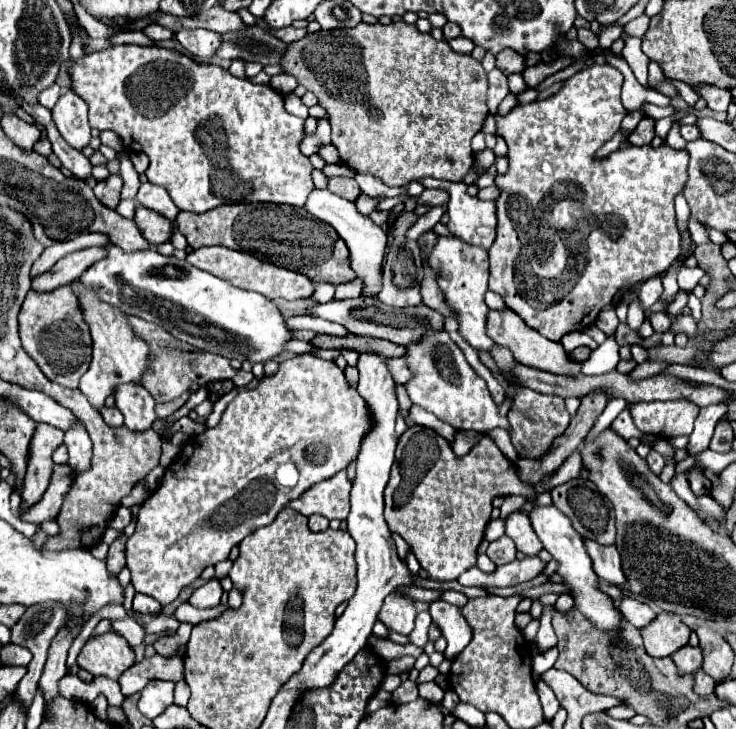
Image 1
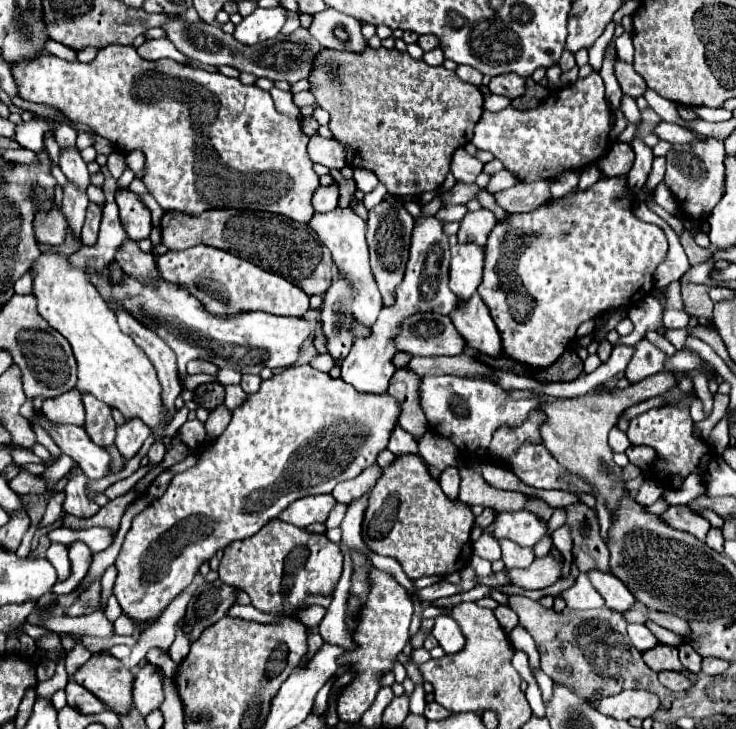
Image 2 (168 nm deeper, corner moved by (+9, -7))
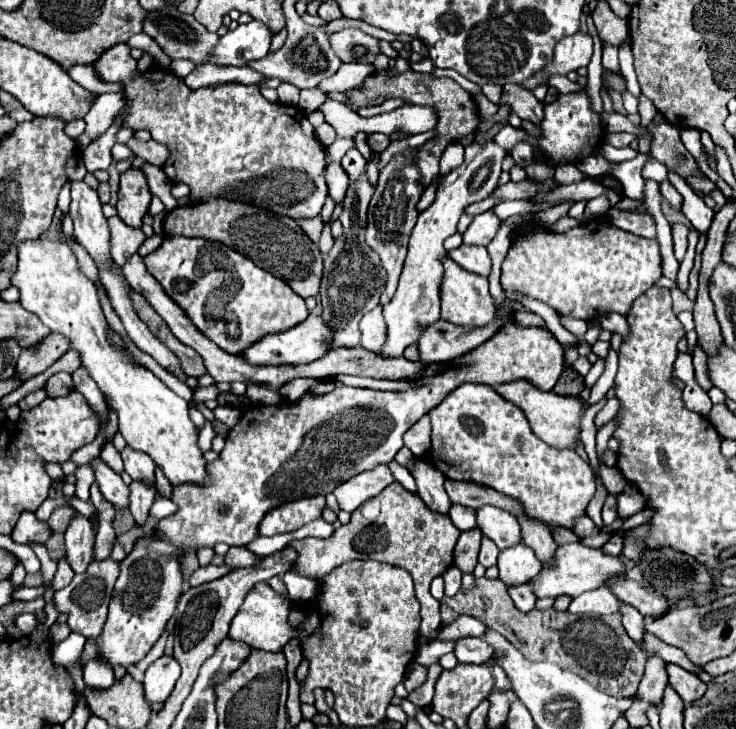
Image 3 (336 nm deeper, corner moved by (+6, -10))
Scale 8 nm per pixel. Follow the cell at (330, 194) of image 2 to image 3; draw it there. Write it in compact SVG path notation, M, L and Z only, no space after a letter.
M313 218L313 220L297 220L297 224L301 228L305 228L305 234L313 240L313 242L319 242L319 236L321 236L321 230L323 230L323 222L321 218Z

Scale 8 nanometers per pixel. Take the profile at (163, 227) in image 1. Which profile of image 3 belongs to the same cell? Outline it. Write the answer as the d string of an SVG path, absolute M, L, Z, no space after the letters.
M129 168L121 174L117 212L123 222L133 228L141 228L141 218L147 214L151 202L151 192L145 180L145 172L137 168Z

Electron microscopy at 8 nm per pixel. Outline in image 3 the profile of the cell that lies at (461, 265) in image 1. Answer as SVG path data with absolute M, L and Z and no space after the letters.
M461 244L455 250L449 250L449 256L465 270L475 272L479 276L489 276L491 272L491 256L485 246L467 246Z

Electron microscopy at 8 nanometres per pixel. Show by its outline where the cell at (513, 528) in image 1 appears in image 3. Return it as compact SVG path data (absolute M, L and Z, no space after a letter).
M519 542L499 552L497 568L499 580L505 582L505 586L521 586L537 578L537 574L541 572L541 562L529 546Z

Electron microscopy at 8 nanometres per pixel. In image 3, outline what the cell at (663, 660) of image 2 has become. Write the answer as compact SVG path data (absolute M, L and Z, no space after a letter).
M667 664L667 674L669 674L669 684L673 686L673 690L687 704L699 700L705 694L705 690L707 690L705 682L701 682L695 674L689 674L689 672L685 672L683 668L679 668L675 664Z

